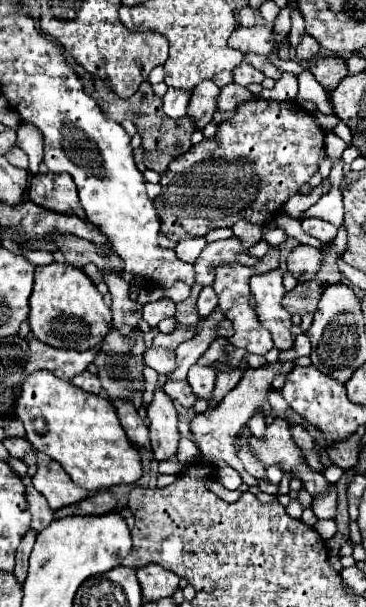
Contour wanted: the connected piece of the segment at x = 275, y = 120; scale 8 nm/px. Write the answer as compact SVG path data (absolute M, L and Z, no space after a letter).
M262 99L250 101L250 103L242 103L242 107L236 109L236 115L232 119L228 119L228 121L224 121L224 123L218 125L218 131L216 131L216 135L212 139L204 139L202 143L192 145L190 151L182 153L178 159L174 159L174 163L170 163L168 171L162 175L162 181L160 181L162 195L154 199L156 205L158 205L158 213L162 215L162 231L170 239L182 241L182 239L192 239L192 237L204 237L208 231L218 229L218 227L232 227L238 219L248 219L252 223L264 225L270 219L270 215L274 215L274 213L280 211L280 207L282 207L284 201L288 201L294 193L298 193L300 185L304 185L304 183L310 181L310 177L318 171L322 155L324 155L324 131L316 125L314 117L308 111L302 109L302 105L298 105L294 101L282 101L280 103L280 101L262 101Z

